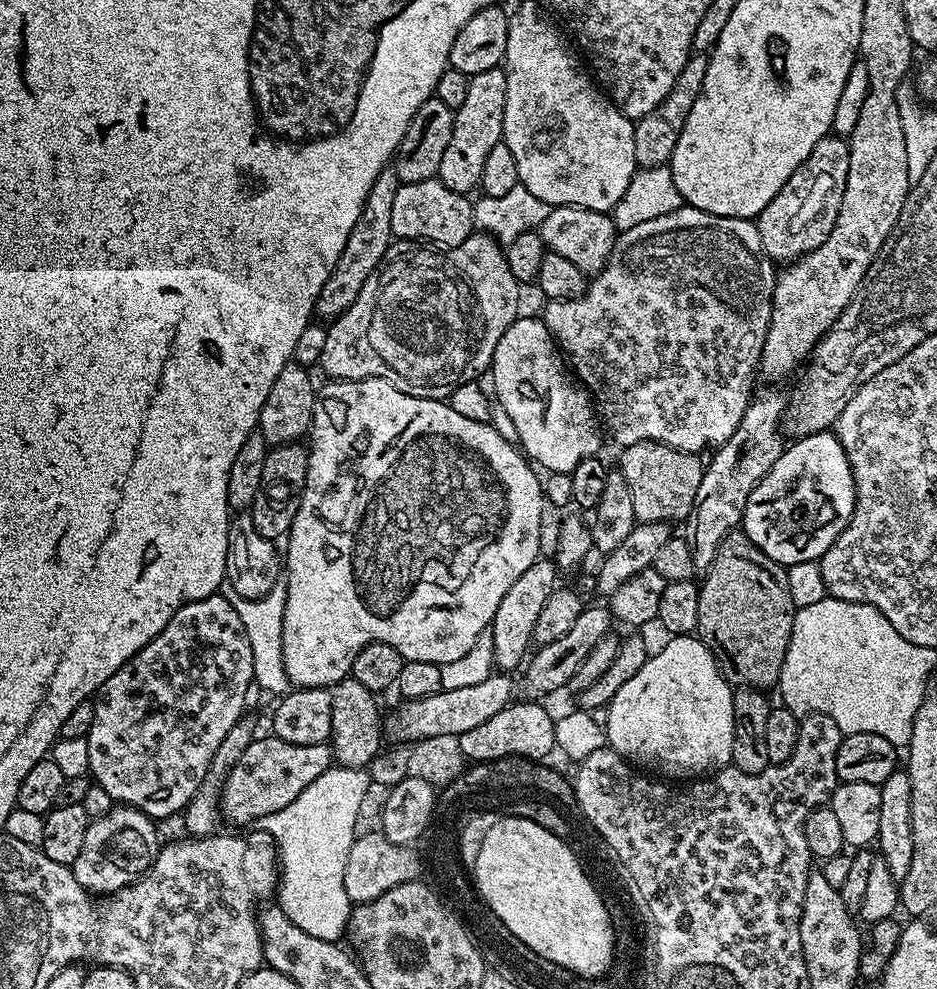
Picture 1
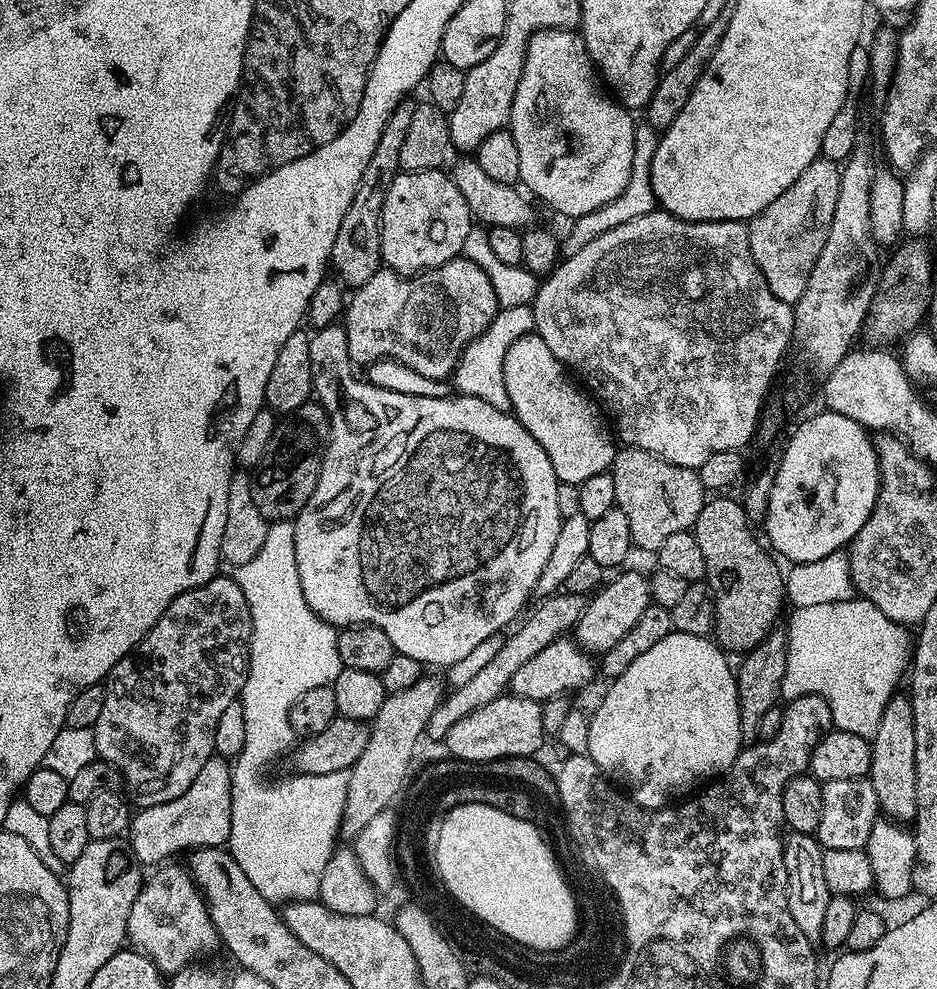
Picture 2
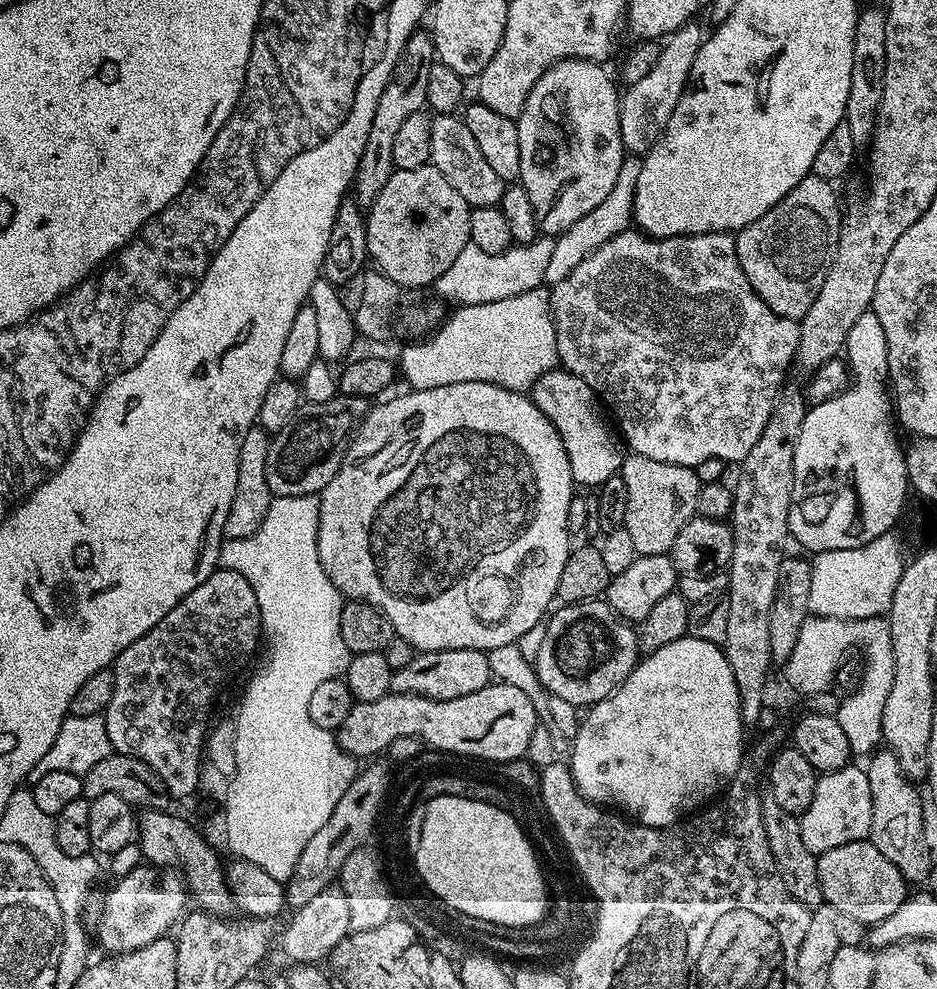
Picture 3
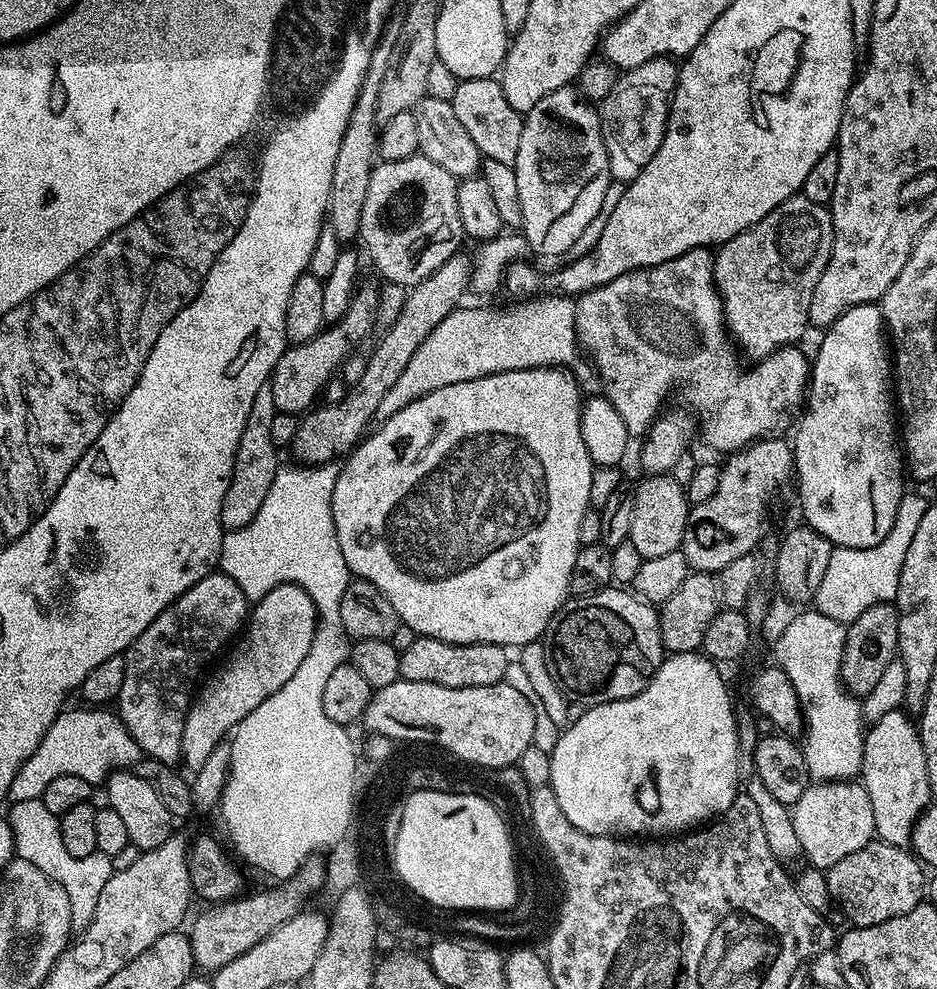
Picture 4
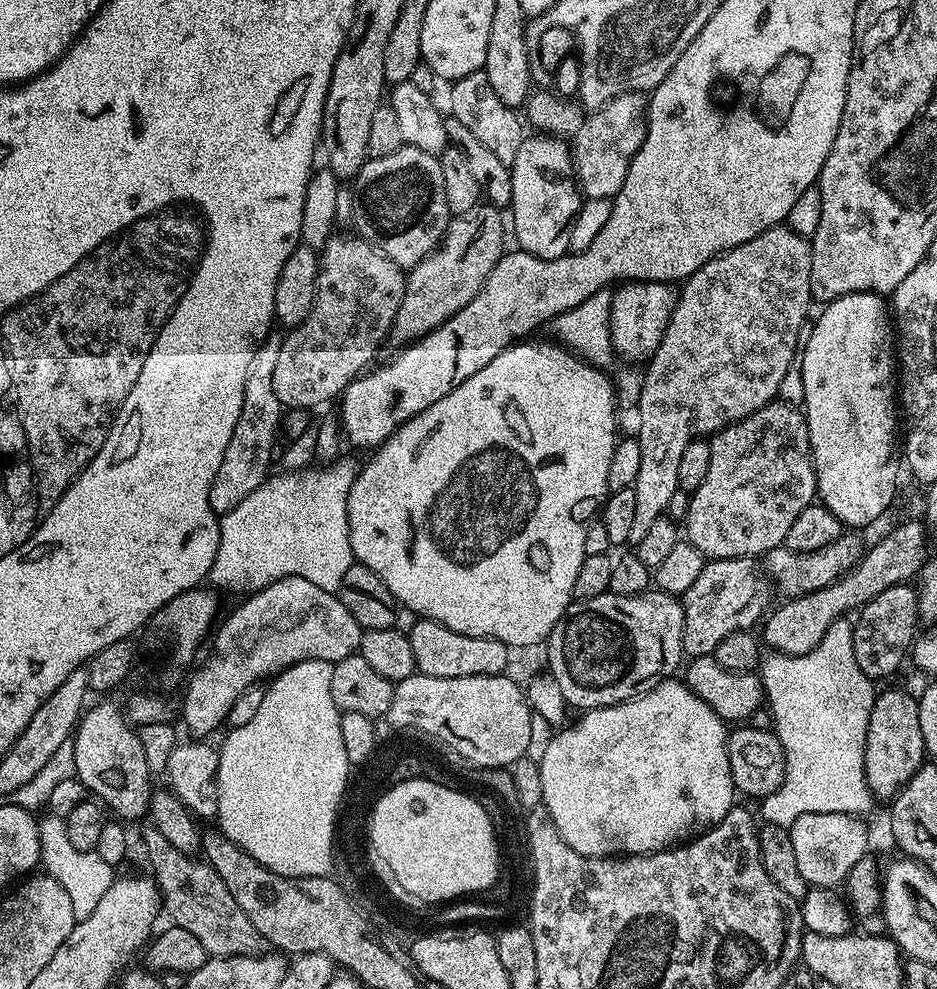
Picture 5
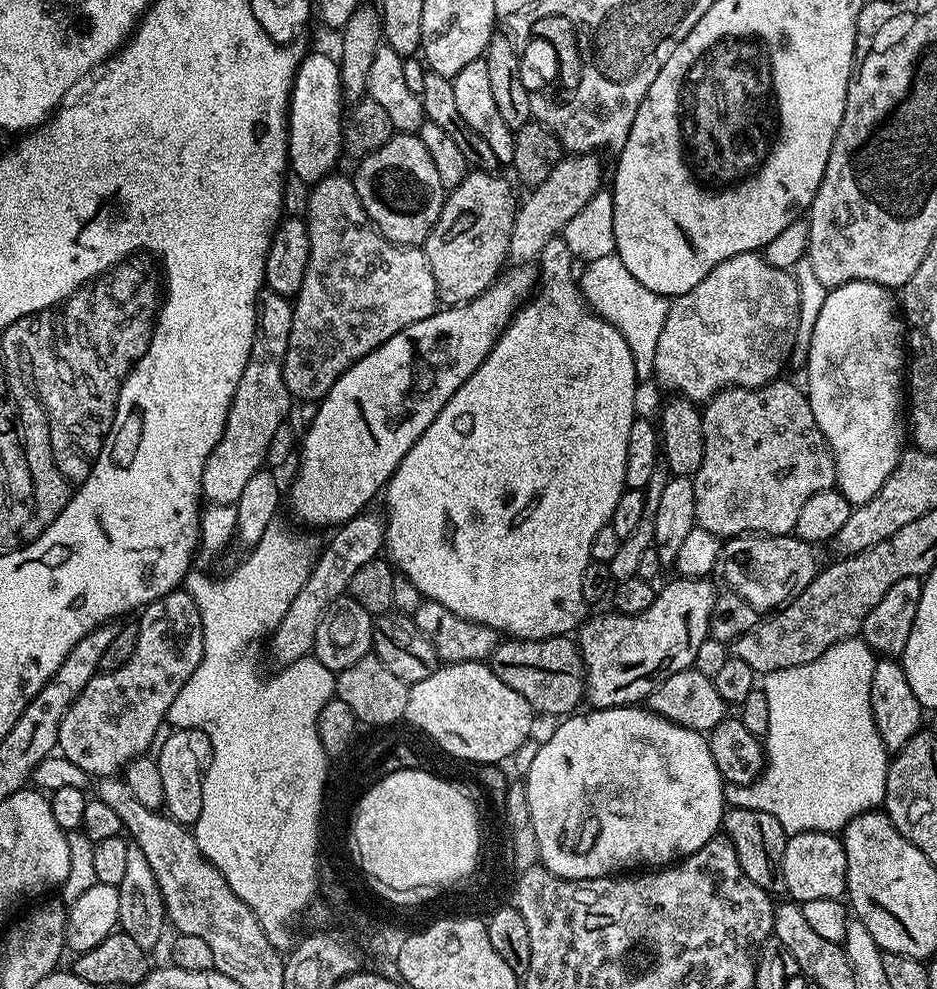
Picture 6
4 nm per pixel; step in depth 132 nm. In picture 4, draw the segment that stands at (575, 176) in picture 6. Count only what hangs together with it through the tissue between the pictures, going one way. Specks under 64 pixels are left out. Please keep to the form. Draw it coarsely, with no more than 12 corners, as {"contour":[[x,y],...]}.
{"contour":[[679,67],[627,69],[600,104],[613,181],[629,184],[665,136]]}

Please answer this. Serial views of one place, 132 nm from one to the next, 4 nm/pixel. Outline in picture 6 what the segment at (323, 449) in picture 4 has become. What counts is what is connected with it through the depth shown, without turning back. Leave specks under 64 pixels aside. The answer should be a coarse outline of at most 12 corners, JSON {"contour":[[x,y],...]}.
{"contour":[[469,171],[423,242],[437,297],[478,298],[500,274],[518,207]]}

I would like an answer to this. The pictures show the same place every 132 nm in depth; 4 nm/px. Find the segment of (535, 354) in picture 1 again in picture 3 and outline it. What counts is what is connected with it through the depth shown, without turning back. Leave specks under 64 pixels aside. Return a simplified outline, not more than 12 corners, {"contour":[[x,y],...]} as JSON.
{"contour":[[557,366],[530,395],[554,422],[572,478],[592,490],[619,473],[600,397]]}

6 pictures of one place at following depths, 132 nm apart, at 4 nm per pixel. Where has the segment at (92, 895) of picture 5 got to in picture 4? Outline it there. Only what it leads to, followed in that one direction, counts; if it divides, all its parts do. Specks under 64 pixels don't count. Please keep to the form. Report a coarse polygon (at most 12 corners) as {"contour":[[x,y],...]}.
{"contour":[[39,799],[6,813],[16,856],[70,898],[72,931],[90,926],[114,873],[96,851],[73,858]]}

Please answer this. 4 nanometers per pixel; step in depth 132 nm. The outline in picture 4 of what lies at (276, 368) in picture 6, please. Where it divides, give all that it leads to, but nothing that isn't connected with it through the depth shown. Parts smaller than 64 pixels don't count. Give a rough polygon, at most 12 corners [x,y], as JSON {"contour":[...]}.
{"contour":[[258,390],[222,498],[220,527],[253,522],[275,482],[278,419]]}

